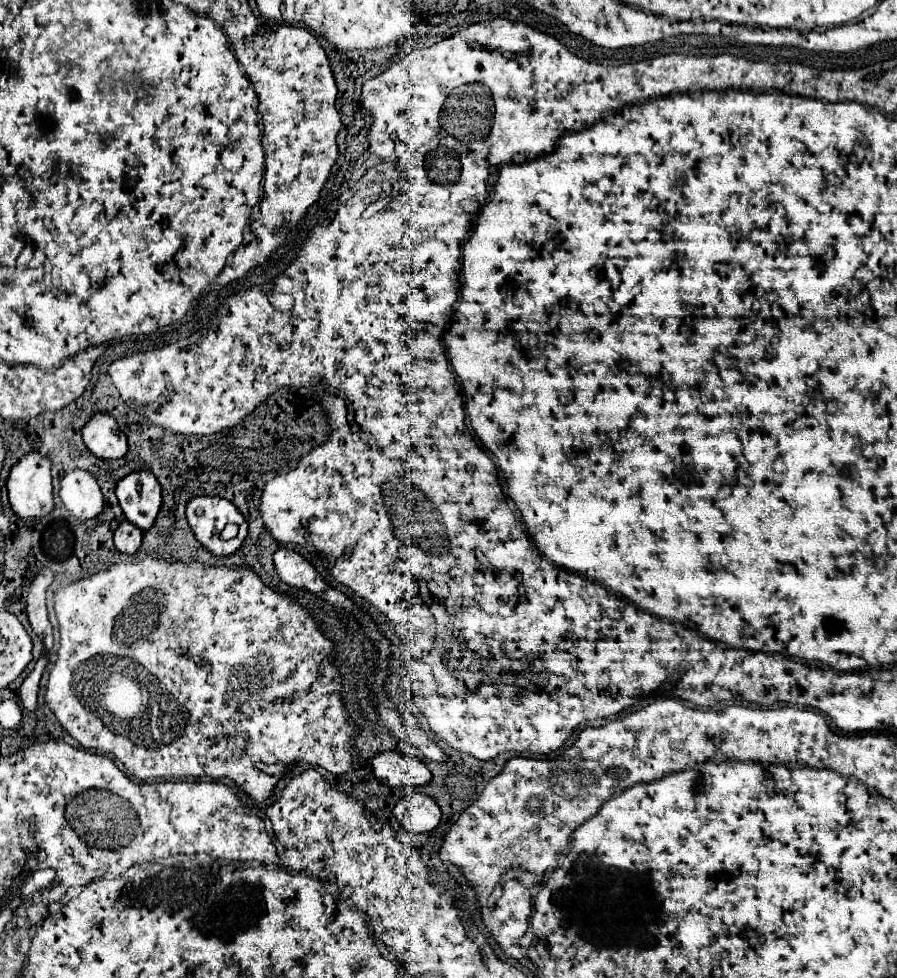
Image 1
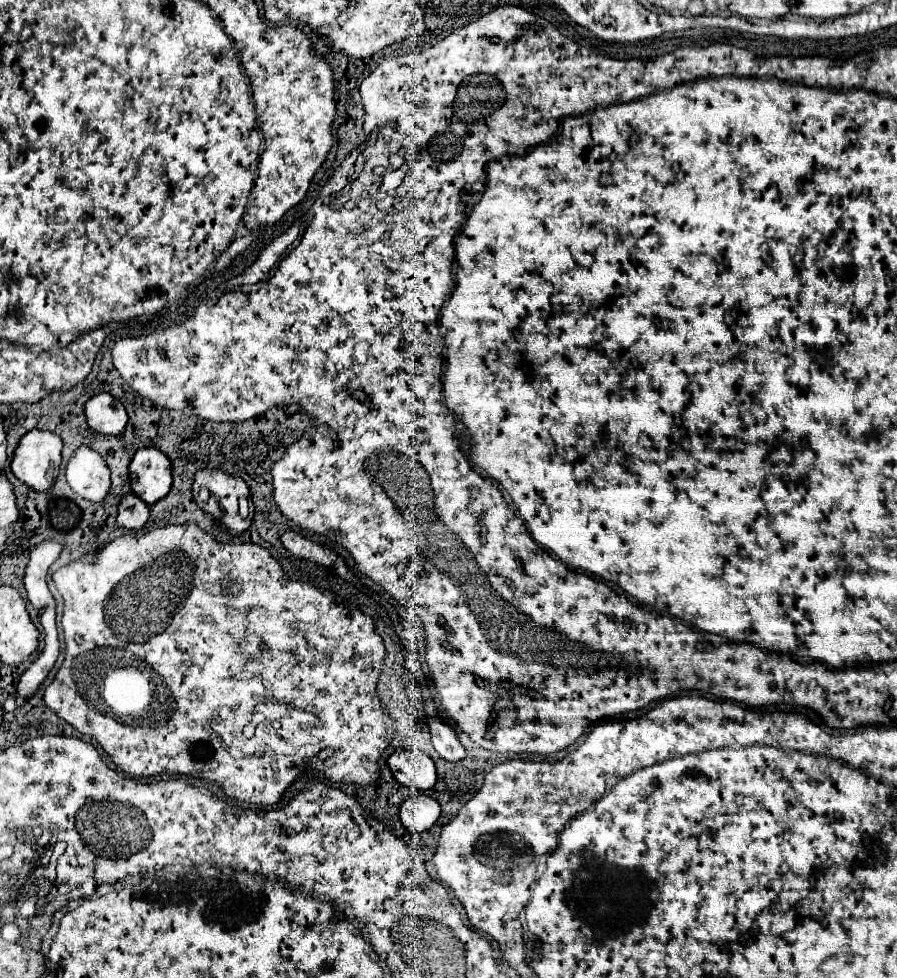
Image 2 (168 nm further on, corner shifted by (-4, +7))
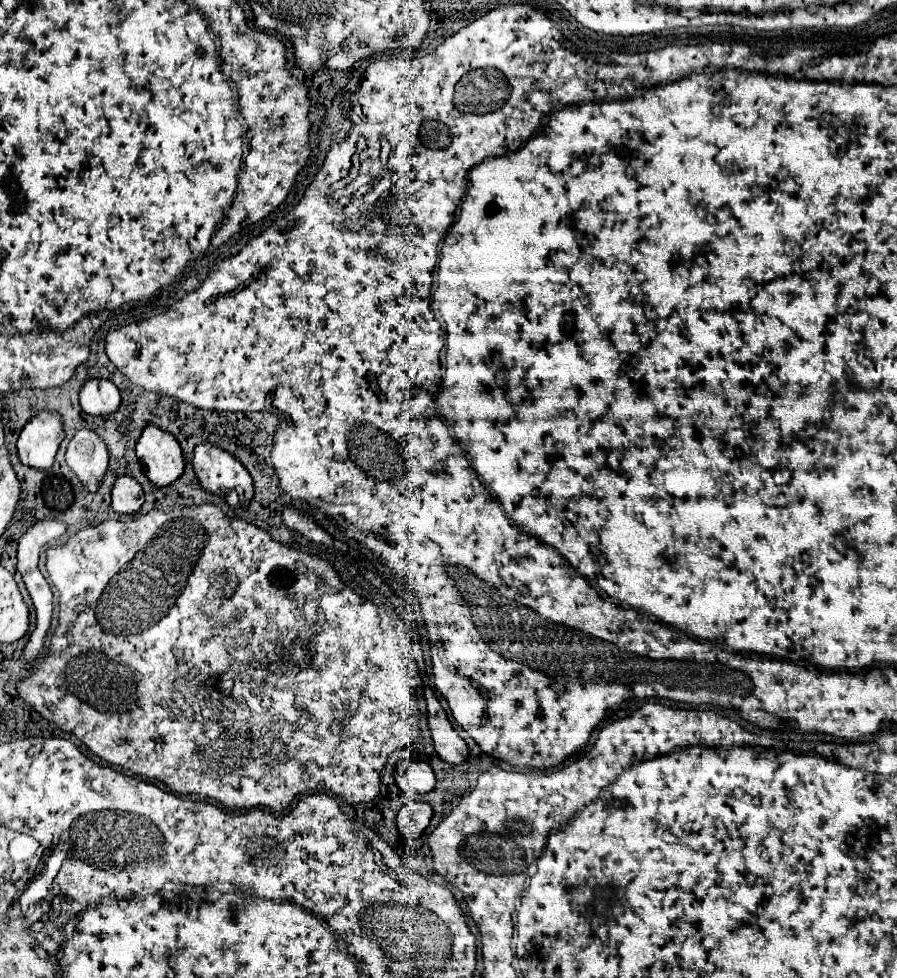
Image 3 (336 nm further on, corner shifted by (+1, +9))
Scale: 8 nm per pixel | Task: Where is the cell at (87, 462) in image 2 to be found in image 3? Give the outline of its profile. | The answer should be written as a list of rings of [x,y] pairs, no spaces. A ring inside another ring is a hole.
[[[78,430],[66,448],[66,464],[90,492],[96,492],[108,468],[102,438],[92,430]]]

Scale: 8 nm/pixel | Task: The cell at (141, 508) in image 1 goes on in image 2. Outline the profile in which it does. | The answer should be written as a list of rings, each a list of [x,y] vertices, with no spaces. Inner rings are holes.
[[[153,446],[139,448],[129,466],[131,490],[147,504],[155,504],[171,490],[171,462]]]

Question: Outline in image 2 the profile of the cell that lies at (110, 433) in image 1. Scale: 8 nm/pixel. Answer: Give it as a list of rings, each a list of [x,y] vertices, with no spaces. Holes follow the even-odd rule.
[[[101,392],[87,400],[85,404],[85,416],[91,430],[101,434],[121,434],[127,424],[127,412],[125,406],[111,394]]]

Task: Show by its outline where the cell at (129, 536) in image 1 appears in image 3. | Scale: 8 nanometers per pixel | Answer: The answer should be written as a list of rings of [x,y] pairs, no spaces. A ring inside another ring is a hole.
[[[120,476],[112,486],[112,510],[116,514],[136,514],[144,504],[142,486],[130,478]]]

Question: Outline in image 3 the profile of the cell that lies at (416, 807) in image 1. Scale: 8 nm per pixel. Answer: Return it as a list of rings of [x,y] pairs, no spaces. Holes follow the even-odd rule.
[[[408,802],[400,808],[400,812],[396,816],[396,824],[398,824],[398,830],[404,838],[416,840],[430,824],[430,818],[432,818],[432,806],[430,804]]]

